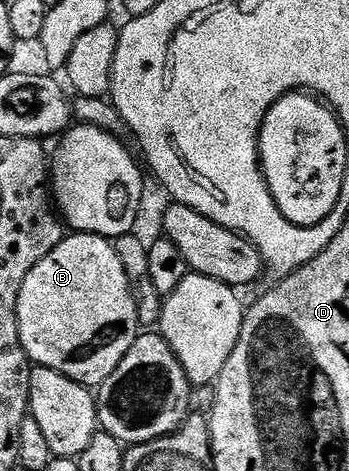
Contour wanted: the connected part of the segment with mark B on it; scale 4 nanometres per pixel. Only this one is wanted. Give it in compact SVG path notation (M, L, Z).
M86 232L66 235L23 278L17 325L23 350L34 365L59 370L90 390L107 382L139 335L135 298L112 243Z

